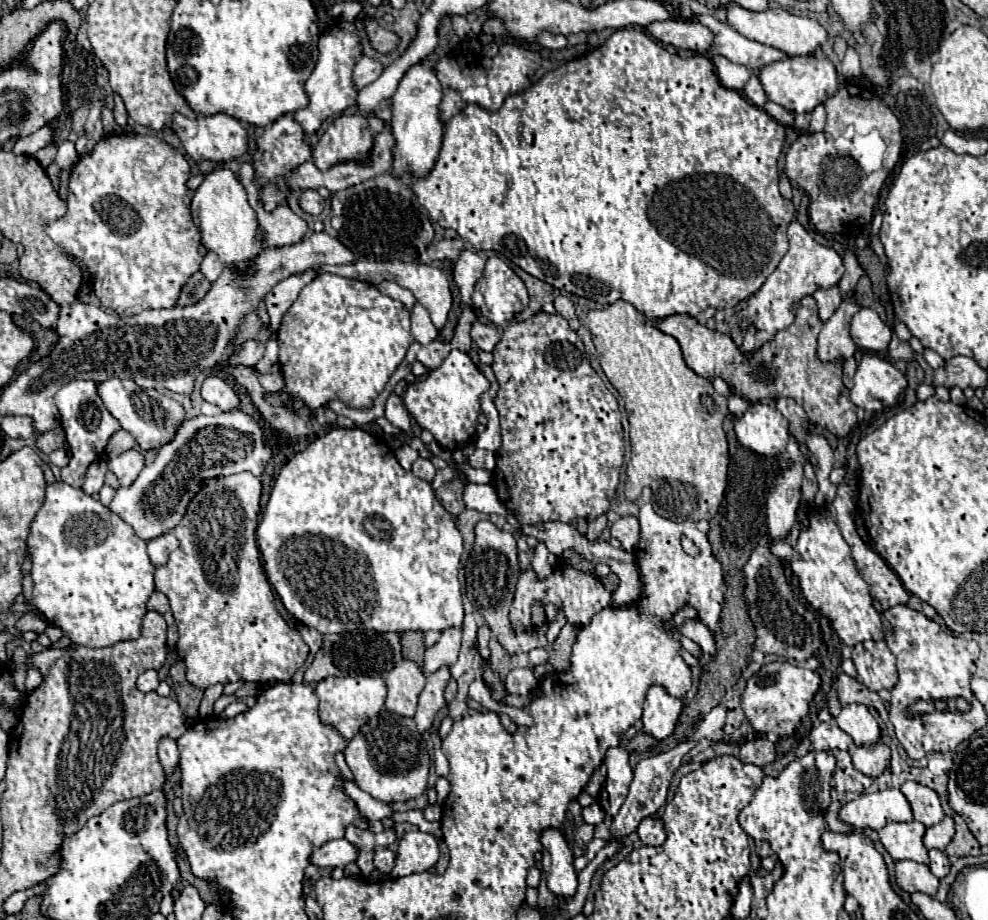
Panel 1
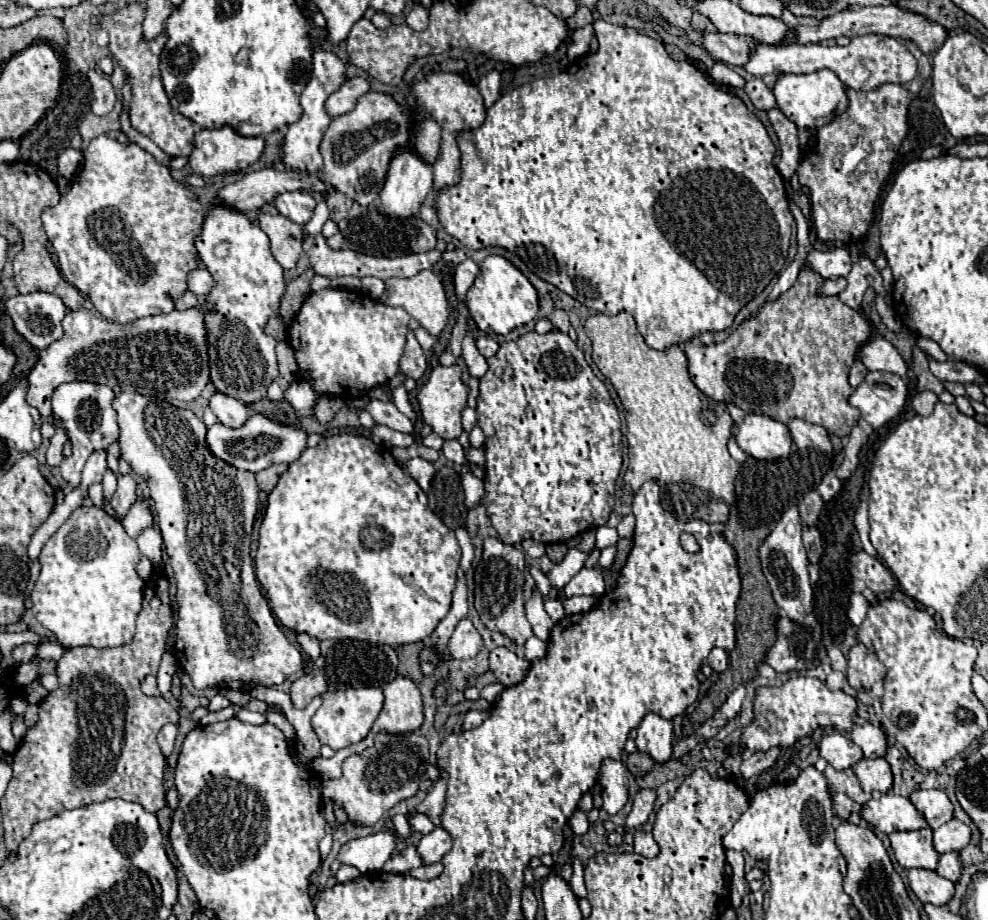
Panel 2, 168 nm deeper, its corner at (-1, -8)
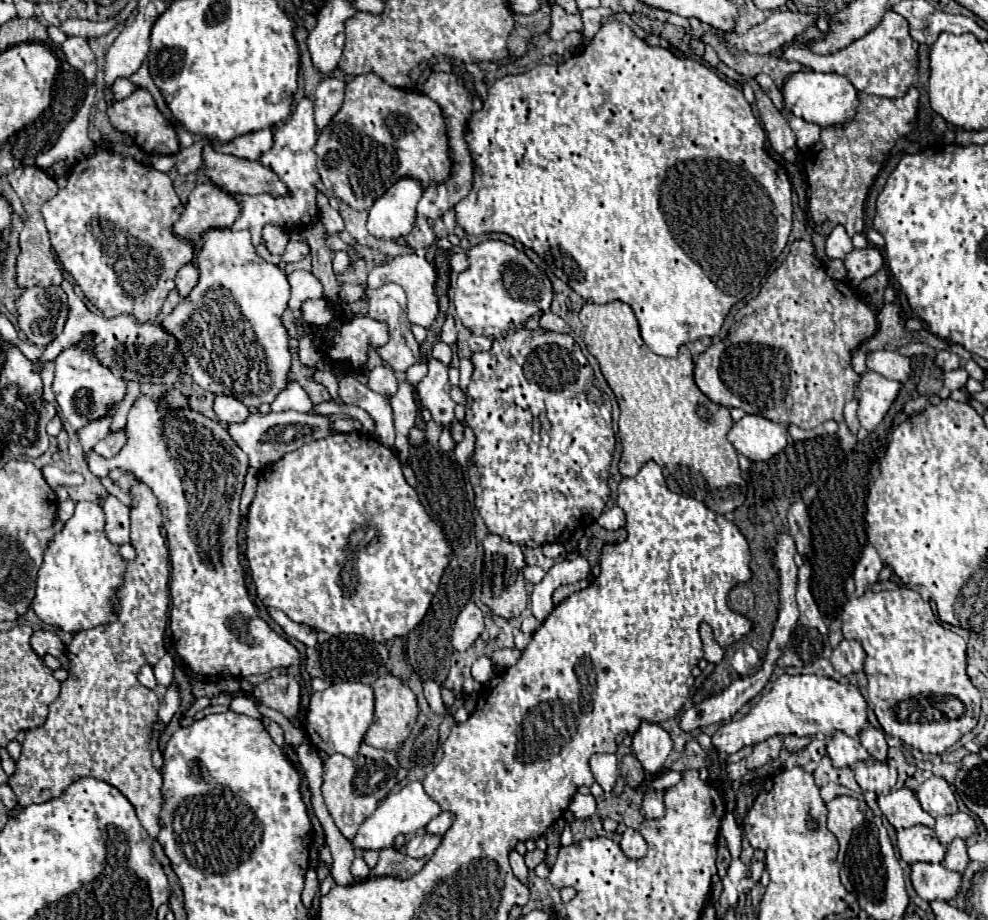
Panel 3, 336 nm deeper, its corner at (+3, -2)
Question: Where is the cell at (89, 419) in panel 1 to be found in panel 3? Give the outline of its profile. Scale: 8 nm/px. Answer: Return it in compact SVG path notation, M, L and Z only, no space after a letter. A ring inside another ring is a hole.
M74 346L64 350L56 360L56 376L52 390L56 394L56 402L60 406L66 422L78 432L80 426L94 422L96 418L104 418L108 410L116 410L126 394L126 384L122 378L116 378L108 368L100 366L100 362L84 350L84 346Z

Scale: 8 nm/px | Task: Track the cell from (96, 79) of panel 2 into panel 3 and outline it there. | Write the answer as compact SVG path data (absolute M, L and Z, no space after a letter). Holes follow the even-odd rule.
M70 36L64 44L62 44L62 52L66 54L66 60L70 62L70 66L78 68L86 82L92 84L96 80L96 60L94 54L86 42L86 38L78 38L78 36Z

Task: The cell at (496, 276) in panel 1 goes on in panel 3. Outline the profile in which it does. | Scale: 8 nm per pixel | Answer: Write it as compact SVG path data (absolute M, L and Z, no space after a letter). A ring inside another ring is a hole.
M484 240L470 248L468 270L458 276L454 306L458 318L472 334L492 336L508 328L520 328L536 312L546 312L552 302L552 284L532 260L512 244ZM508 272L508 278L506 278Z

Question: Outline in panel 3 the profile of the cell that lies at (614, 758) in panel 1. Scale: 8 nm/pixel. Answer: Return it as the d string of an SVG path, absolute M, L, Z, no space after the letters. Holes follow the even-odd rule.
M594 754L590 758L590 770L596 778L596 782L604 788L606 794L614 790L616 778L618 778L618 760L614 754Z

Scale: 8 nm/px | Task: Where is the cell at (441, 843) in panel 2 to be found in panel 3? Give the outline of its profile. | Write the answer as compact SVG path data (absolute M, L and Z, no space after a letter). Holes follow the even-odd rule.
M442 812L442 814L436 816L432 822L428 822L426 832L428 832L428 834L440 834L440 836L444 836L446 830L450 828L450 824L452 824L452 814L450 814L450 812Z

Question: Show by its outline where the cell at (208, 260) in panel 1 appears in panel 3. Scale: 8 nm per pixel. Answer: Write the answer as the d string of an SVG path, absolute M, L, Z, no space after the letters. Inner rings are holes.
M186 264L178 270L178 276L176 276L176 288L180 292L180 296L188 296L192 292L192 288L196 286L198 282L198 270L192 266L192 264Z

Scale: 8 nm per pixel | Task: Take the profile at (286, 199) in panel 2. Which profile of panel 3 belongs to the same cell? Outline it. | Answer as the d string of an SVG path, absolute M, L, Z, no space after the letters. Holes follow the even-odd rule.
M210 146L204 148L204 168L214 184L218 184L220 188L232 194L272 194L276 198L288 194L288 186L284 186L284 182L280 182L280 178L276 178L276 174L272 174L272 170L262 166L260 162L226 156L226 154L214 152Z

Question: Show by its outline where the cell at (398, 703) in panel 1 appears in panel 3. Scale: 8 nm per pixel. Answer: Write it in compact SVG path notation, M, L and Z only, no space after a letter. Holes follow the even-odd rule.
M386 674L386 676L380 676L374 684L374 698L376 698L376 712L374 712L374 722L372 726L368 728L366 736L364 736L364 742L374 746L374 748L386 748L386 750L396 750L410 734L410 730L414 728L416 724L416 718L418 718L418 700L416 700L416 694L396 676L392 674Z

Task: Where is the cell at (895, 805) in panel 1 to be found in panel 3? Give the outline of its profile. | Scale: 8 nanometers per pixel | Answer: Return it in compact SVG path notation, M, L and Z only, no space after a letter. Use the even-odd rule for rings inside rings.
M908 788L878 796L878 806L896 830L898 828L910 828L916 824L924 824L928 828L934 828L934 818L922 810L914 792Z

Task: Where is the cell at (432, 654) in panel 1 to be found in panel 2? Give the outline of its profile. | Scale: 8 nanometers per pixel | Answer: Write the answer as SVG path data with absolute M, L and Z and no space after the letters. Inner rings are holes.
M462 618L448 642L448 652L456 660L468 660L468 658L474 658L482 646L484 642L478 630L472 626L468 618Z

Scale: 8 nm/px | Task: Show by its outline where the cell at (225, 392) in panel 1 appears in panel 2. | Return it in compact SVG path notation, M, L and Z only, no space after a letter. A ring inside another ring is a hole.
M216 392L210 398L210 410L216 414L216 418L224 426L230 426L230 428L240 428L248 420L248 416L250 416L250 410L248 410L246 404L242 404L236 398L224 396L220 392Z

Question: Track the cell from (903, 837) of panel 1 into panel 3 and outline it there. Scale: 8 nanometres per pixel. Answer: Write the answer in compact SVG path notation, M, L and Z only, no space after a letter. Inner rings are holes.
M912 826L900 828L898 832L898 852L900 858L908 864L914 862L942 862L946 848L938 842L932 828Z

